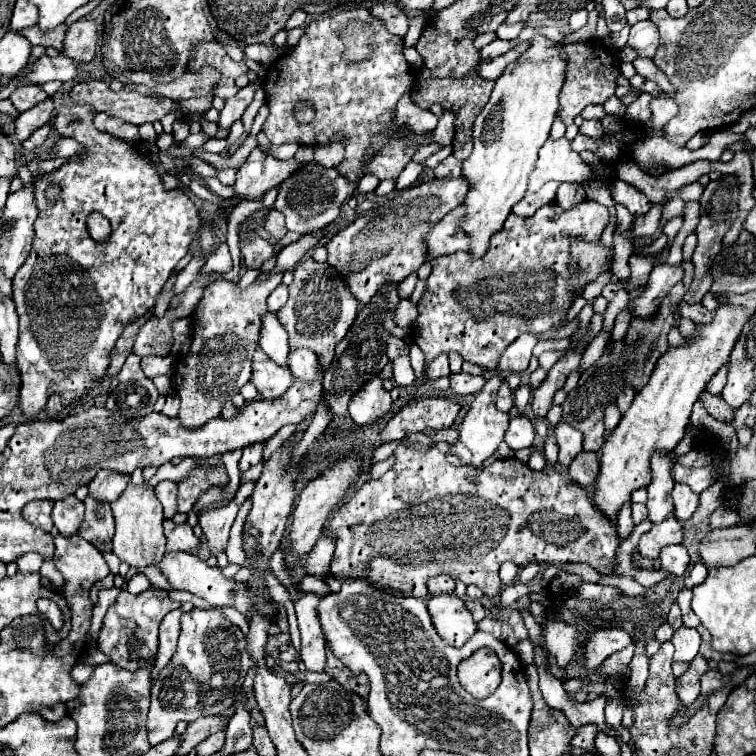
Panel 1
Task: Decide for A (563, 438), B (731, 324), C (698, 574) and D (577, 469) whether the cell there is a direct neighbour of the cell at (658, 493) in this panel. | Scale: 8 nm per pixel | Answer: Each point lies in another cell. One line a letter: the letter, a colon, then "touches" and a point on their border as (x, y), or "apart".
A: apart
B: touches (650, 464)
C: apart
D: apart

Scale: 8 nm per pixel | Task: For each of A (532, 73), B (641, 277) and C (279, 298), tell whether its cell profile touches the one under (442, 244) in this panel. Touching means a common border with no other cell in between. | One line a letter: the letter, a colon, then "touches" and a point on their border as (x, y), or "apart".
A: touches (461, 230)
B: apart
C: apart

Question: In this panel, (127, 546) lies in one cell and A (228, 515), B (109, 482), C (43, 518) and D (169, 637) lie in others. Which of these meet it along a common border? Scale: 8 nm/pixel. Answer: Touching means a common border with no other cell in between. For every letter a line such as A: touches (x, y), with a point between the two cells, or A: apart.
A: apart
B: touches (120, 494)
C: apart
D: apart

